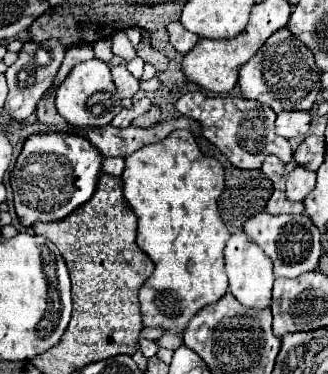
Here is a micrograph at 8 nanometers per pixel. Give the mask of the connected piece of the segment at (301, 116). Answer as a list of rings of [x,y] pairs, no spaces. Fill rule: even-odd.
[[[287,111],[279,113],[275,121],[275,133],[283,135],[287,139],[297,137],[305,139],[305,135],[311,129],[311,113],[309,111]]]

